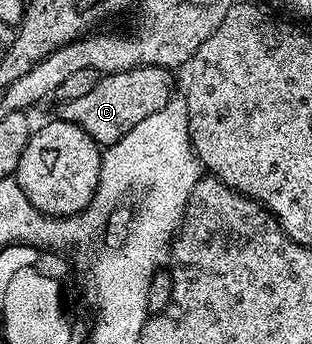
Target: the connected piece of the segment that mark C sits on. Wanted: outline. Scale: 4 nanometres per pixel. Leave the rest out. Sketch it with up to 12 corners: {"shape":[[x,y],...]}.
{"shape":[[166,66],[104,74],[58,103],[100,147],[121,140],[176,93]]}

